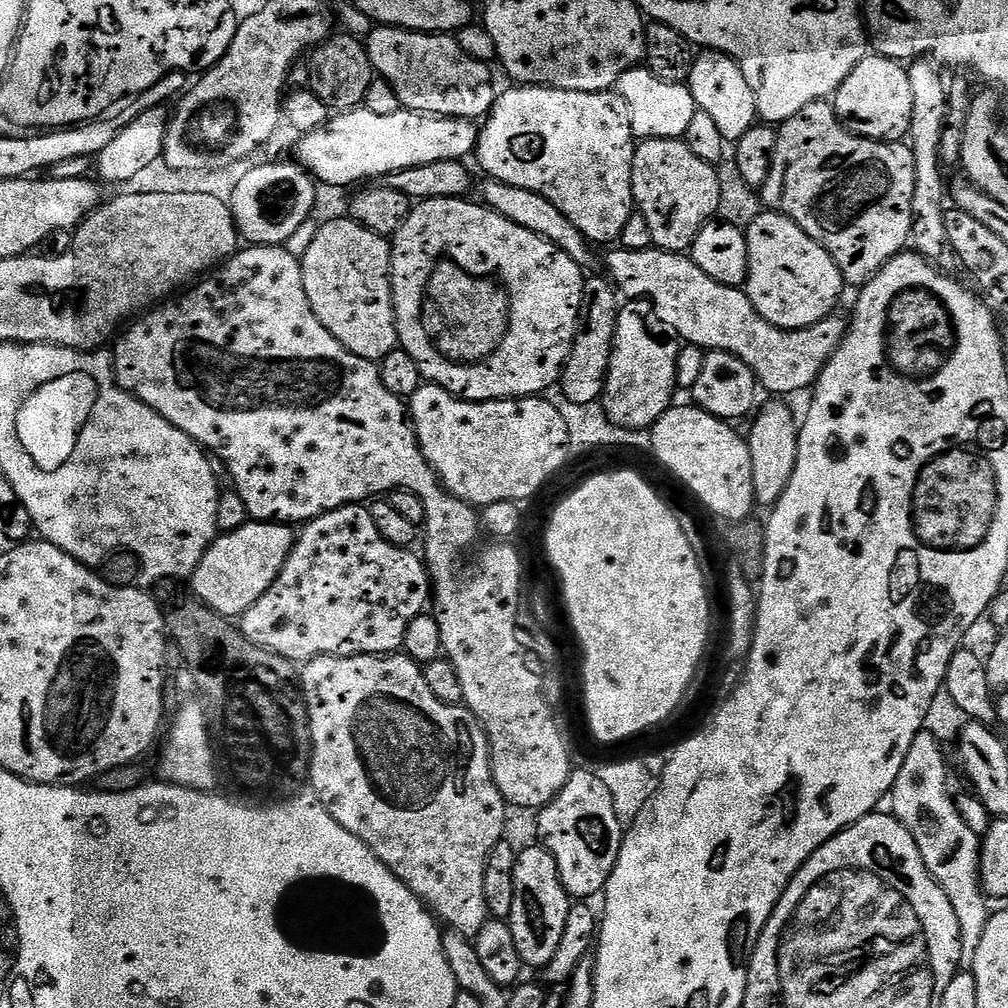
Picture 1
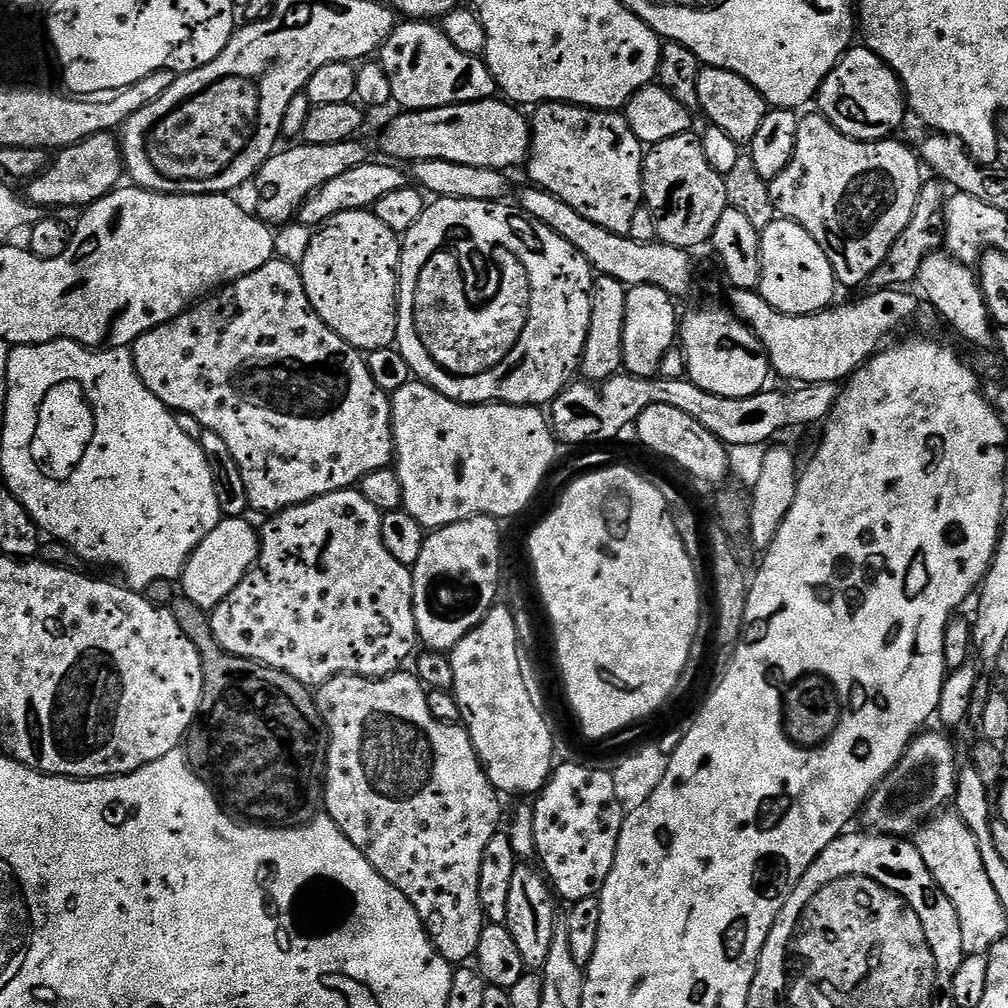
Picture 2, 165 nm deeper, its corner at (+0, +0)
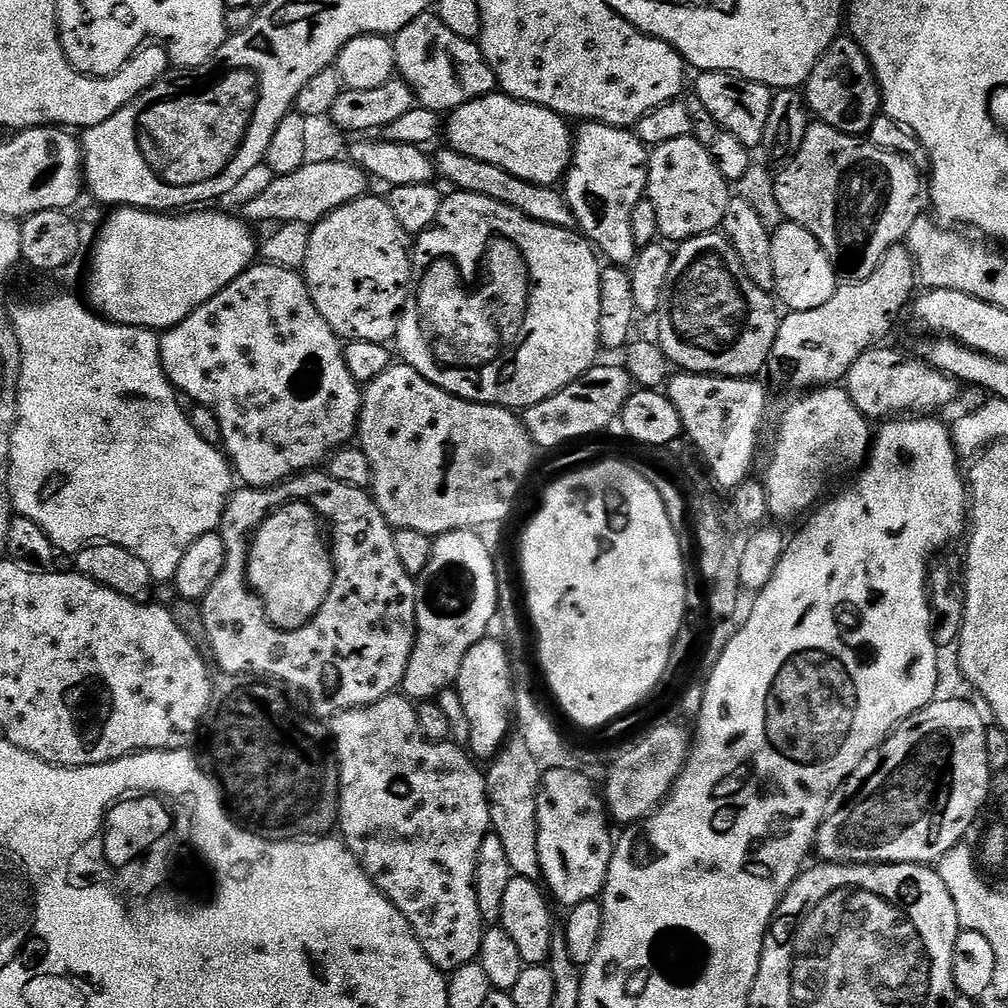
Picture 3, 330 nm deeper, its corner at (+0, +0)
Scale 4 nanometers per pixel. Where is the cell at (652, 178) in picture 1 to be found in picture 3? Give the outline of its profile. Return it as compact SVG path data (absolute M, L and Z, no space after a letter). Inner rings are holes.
M695 135L674 138L674 142L662 142L651 149L646 199L654 202L658 230L665 241L683 242L717 231L724 223L730 199L728 188L729 181L722 178L709 145L698 142Z

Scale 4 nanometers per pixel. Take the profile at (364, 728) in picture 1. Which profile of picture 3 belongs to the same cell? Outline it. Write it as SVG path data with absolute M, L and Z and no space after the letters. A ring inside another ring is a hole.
M393 694L382 698L378 702L368 704L364 708L351 708L340 713L331 721L332 736L336 739L336 752L334 759L340 770L340 819L338 832L348 849L354 854L362 870L374 882L378 891L398 909L410 922L422 950L434 962L434 966L445 974L458 970L458 966L473 963L479 957L482 938L486 925L482 914L478 910L476 897L476 859L482 842L492 827L492 811L488 805L488 782L483 771L480 772L477 761L461 745L455 742L437 742L427 740L422 734L417 705L404 694Z

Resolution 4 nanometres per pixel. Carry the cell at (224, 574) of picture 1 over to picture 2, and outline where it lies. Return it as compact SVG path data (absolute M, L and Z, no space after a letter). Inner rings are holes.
M229 516L222 518L206 538L190 554L184 567L184 574L180 577L179 587L184 587L183 599L194 602L196 608L211 610L246 578L246 574L256 564L260 557L260 533L257 525L252 525L248 518Z

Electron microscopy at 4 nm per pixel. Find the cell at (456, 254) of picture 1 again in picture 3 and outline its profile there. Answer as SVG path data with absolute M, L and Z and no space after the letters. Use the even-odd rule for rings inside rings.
M459 190L451 194L445 195L442 210L438 210L436 223L414 240L412 287L404 304L404 310L400 314L400 325L394 341L399 359L414 370L418 370L422 378L426 378L434 386L438 386L443 392L449 392L459 400L468 400L472 404L495 404L498 408L509 410L525 410L562 391L597 363L596 351L601 351L602 348L600 343L602 264L598 259L597 249L579 231L543 224L494 198Z

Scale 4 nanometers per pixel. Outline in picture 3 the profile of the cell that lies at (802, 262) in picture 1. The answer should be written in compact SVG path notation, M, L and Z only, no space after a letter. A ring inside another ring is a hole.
M785 222L772 232L772 257L774 258L775 295L788 312L814 310L822 302L830 302L838 287L838 269L822 246L802 226Z

